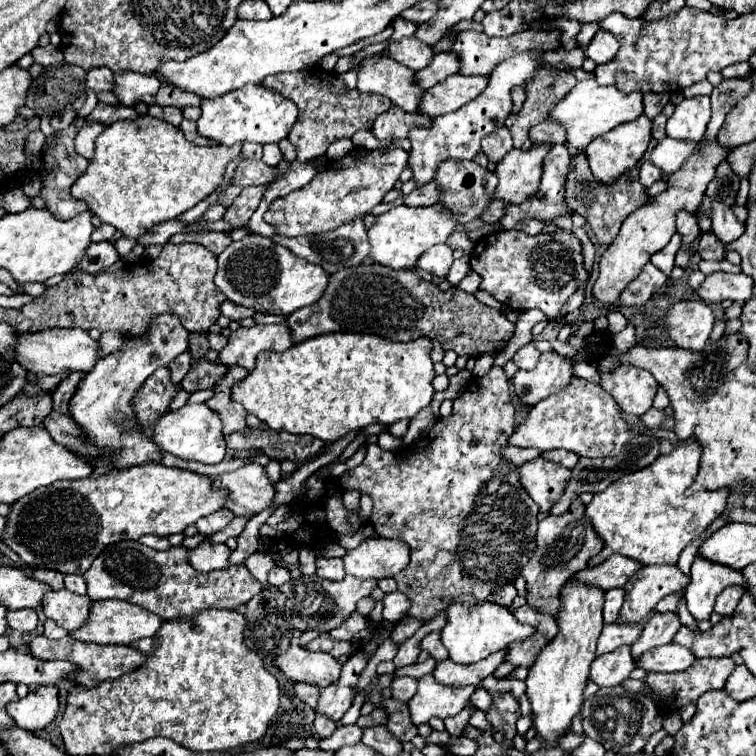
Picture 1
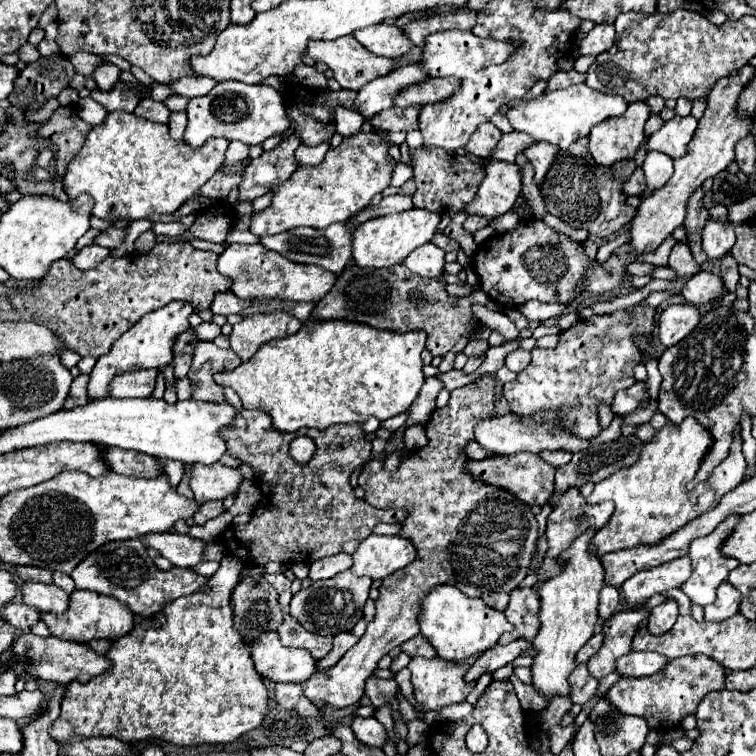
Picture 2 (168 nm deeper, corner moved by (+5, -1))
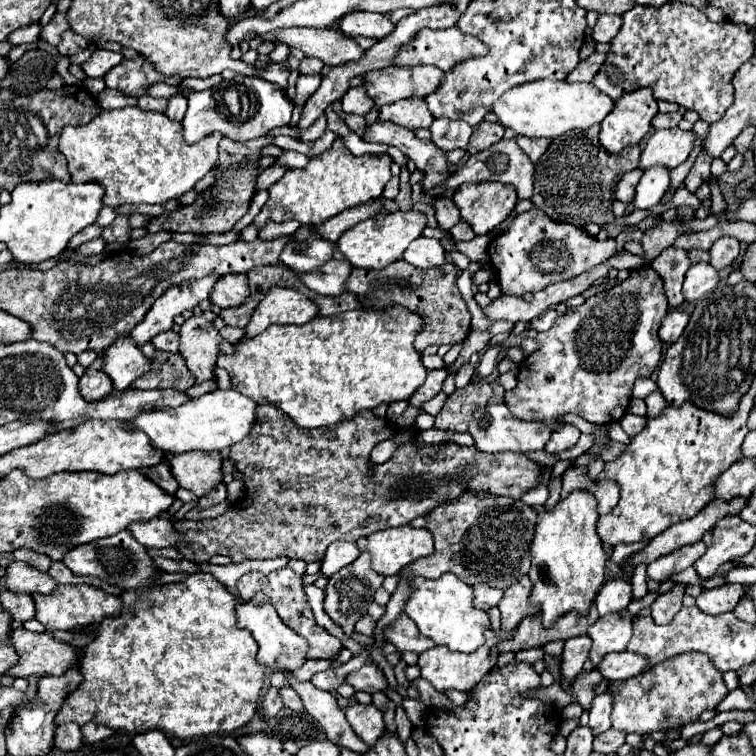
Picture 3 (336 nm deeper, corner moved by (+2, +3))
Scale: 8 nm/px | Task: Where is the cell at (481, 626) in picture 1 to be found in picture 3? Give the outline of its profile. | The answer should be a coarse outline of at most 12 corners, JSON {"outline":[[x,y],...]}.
{"outline":[[454,574],[414,578],[406,614],[452,652],[474,652],[490,628]]}

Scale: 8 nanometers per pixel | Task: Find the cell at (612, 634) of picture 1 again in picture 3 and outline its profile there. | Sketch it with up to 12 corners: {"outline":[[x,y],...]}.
{"outline":[[590,636],[566,640],[560,686],[570,694],[588,660]]}

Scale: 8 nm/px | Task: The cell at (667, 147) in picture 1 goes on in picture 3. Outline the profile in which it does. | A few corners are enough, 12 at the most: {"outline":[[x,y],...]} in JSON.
{"outline":[[646,168],[632,204],[652,208],[670,186],[670,170]]}

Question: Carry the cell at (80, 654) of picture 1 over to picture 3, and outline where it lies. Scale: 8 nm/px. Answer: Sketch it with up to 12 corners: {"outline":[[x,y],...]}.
{"outline":[[10,632],[20,678],[62,676],[80,648],[48,632]]}

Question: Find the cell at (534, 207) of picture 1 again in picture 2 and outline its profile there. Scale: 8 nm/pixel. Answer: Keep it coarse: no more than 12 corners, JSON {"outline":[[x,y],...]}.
{"outline":[[533,142],[523,154],[535,168],[541,184],[557,148]]}

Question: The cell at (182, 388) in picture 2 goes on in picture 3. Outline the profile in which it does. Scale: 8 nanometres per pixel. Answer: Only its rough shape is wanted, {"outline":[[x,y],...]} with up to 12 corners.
{"outline":[[158,352],[134,388],[186,392],[194,376],[180,354]]}

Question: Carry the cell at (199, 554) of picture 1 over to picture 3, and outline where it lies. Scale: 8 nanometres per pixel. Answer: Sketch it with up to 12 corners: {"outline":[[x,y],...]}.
{"outline":[[164,518],[132,524],[146,548],[174,548],[182,534]]}

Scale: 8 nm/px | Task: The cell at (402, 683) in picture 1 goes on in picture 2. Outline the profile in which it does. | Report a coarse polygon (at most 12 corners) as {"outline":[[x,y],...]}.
{"outline":[[367,678],[365,694],[375,708],[399,692],[395,680]]}

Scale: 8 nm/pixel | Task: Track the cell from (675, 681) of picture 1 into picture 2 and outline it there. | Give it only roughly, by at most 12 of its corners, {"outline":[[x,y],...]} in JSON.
{"outline":[[681,656],[607,692],[623,716],[673,730],[725,670],[709,656]]}

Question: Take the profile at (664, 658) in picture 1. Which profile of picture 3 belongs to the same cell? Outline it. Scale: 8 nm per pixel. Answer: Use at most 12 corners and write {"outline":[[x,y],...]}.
{"outline":[[634,652],[606,656],[598,670],[606,680],[642,674],[650,660]]}

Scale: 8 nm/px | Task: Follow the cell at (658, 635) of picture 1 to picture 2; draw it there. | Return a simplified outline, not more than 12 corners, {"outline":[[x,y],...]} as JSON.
{"outline":[[675,600],[651,608],[649,632],[665,634],[679,616]]}

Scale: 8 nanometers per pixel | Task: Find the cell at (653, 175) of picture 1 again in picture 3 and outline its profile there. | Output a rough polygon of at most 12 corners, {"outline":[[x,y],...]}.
{"outline":[[638,168],[622,176],[616,200],[632,202],[642,172]]}

